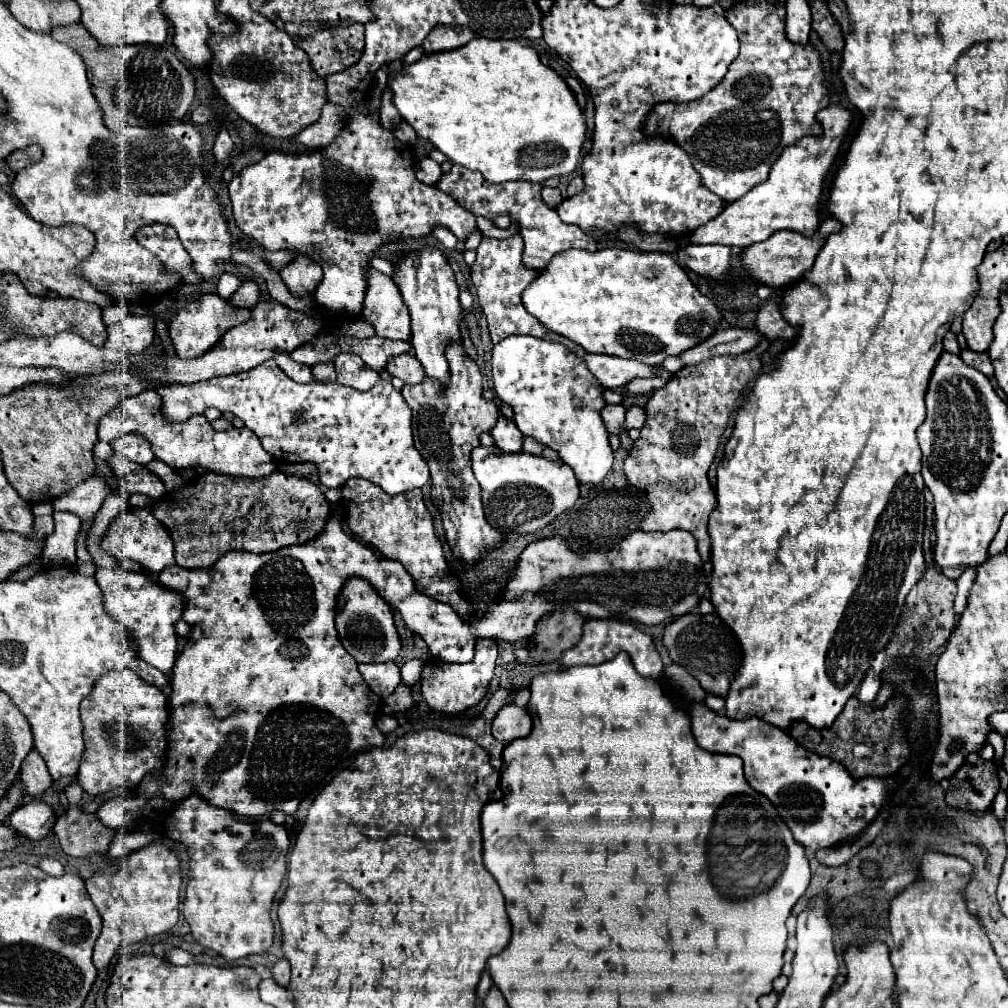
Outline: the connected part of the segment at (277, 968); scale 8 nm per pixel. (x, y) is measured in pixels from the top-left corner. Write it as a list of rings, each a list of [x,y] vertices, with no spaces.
[[[278,960],[276,964],[274,964],[274,970],[272,970],[274,974],[274,980],[278,982],[278,984],[282,984],[284,988],[288,988],[290,986],[290,964],[288,964],[288,960]]]

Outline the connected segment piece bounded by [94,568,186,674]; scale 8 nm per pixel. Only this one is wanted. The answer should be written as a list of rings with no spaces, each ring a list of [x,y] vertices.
[[[98,568],[94,578],[104,594],[106,612],[128,630],[126,638],[136,646],[138,656],[144,662],[152,664],[154,668],[162,670],[164,674],[170,674],[176,662],[176,644],[178,644],[174,624],[182,618],[186,606],[184,594],[162,586],[152,574],[146,572],[130,572],[122,568]]]

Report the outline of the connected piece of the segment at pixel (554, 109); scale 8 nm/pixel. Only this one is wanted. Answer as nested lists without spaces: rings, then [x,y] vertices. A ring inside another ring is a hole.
[[[472,38],[468,44],[448,50],[448,52],[432,52],[422,54],[422,58],[414,64],[406,64],[400,72],[390,72],[388,78],[388,90],[392,92],[392,104],[400,112],[402,120],[406,120],[414,130],[420,142],[428,142],[434,148],[438,148],[442,154],[446,154],[454,164],[460,164],[468,170],[478,170],[486,182],[490,184],[502,184],[508,180],[528,180],[528,182],[544,182],[554,176],[570,174],[580,158],[580,150],[584,144],[584,132],[586,132],[586,118],[580,112],[574,94],[566,86],[566,82],[548,66],[544,66],[538,58],[538,52],[532,46],[524,46],[520,40],[496,40],[496,38]]]

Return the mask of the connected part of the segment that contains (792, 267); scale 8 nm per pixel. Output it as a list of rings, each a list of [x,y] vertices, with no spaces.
[[[792,230],[774,232],[768,240],[760,242],[760,244],[752,244],[746,248],[744,268],[758,282],[768,284],[774,290],[778,290],[790,282],[798,282],[804,276],[804,272],[808,272],[814,266],[814,260],[818,256],[818,252],[822,250],[824,242],[826,242],[826,238],[806,238],[806,236],[792,232]]]

